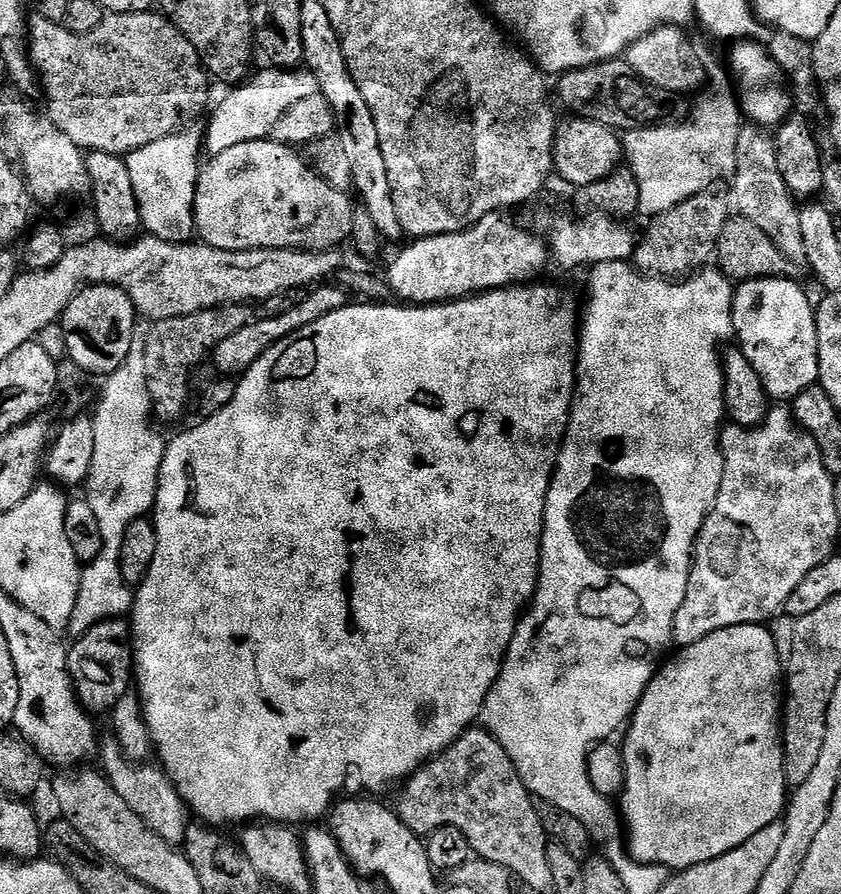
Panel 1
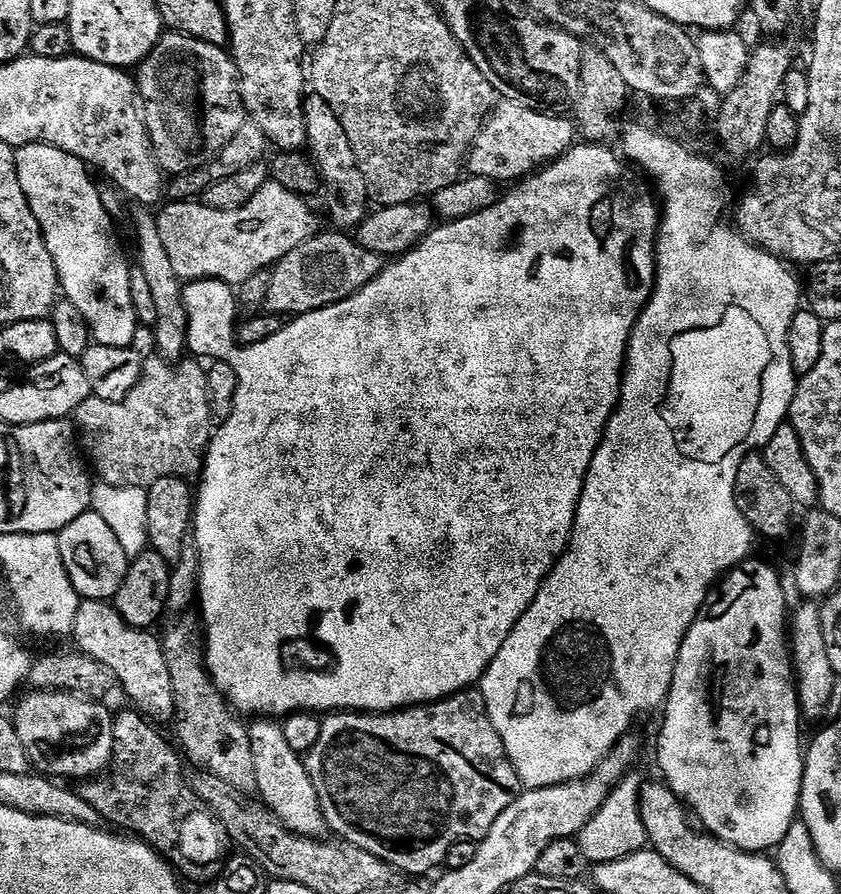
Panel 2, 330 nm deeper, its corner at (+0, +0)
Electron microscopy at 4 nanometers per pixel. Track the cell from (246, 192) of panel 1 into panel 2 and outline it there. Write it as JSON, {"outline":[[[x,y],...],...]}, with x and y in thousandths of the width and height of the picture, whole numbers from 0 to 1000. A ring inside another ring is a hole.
{"outline":[[[320,204],[283,235],[254,235],[241,226],[200,226],[189,234],[185,247],[215,314],[263,313],[269,320],[283,320],[297,306],[322,301],[345,280],[376,263],[376,242],[366,228],[363,220]]]}

